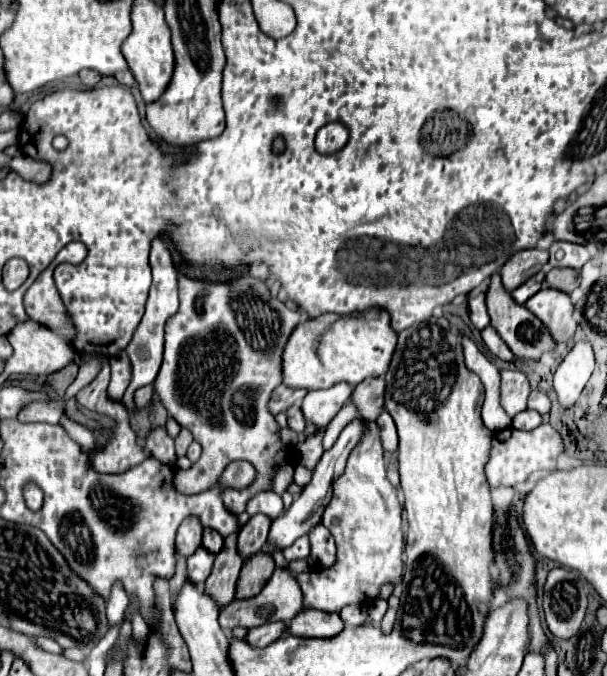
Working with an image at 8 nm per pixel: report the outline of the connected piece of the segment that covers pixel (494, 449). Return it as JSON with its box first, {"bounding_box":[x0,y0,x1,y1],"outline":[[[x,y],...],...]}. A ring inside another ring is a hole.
{"bounding_box":[484,425,562,517],"outline":[[[540,425],[532,431],[516,431],[512,427],[496,431],[492,437],[488,463],[484,465],[495,514],[508,517],[511,506],[520,503],[523,505],[522,498],[526,497],[537,480],[548,471],[556,469],[556,459],[562,449],[562,437],[550,425]]]}

